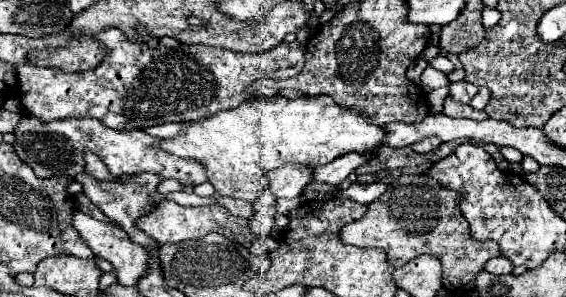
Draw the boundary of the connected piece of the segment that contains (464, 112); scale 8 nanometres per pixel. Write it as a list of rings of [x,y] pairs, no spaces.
[[[450,95],[444,99],[444,115],[448,117],[468,117],[468,119],[488,119],[486,111],[476,111],[470,105],[462,105],[454,99],[450,99]]]

